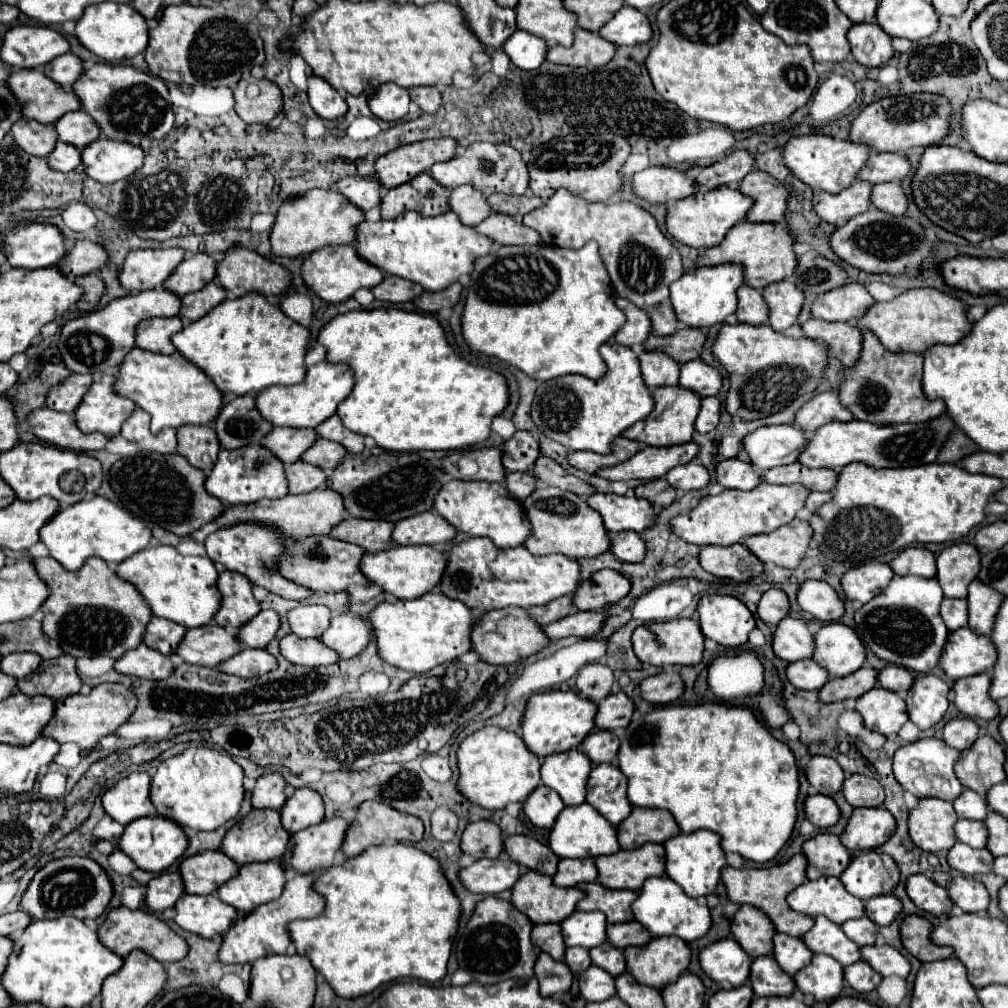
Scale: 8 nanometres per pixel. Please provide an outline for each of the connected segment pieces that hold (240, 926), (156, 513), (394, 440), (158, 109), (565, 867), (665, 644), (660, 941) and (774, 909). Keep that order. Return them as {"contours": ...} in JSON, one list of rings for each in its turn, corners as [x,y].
{"contours":[[[[314,874],[294,876],[292,880],[286,882],[286,888],[278,900],[262,904],[246,916],[238,916],[234,924],[228,928],[228,932],[222,934],[218,960],[222,964],[248,964],[264,956],[286,954],[286,948],[290,946],[286,926],[298,918],[314,918],[324,910],[324,900],[312,892],[314,880],[316,880]]],[[[138,452],[134,456],[120,458],[110,468],[110,484],[116,492],[116,496],[120,498],[120,502],[124,504],[124,508],[130,510],[142,522],[146,522],[150,526],[160,526],[164,530],[170,530],[176,536],[188,536],[188,534],[200,530],[202,526],[214,522],[218,518],[218,514],[224,512],[224,504],[218,498],[214,498],[212,494],[206,492],[204,480],[206,480],[204,472],[194,468],[184,456],[180,456],[176,452],[168,454],[168,456],[160,456],[156,452]]],[[[378,308],[378,310],[356,310],[356,312],[346,312],[346,314],[340,314],[336,318],[332,318],[322,330],[320,330],[320,336],[318,336],[318,344],[326,346],[328,350],[328,360],[332,362],[346,362],[352,372],[354,372],[354,378],[356,378],[356,384],[354,384],[354,390],[350,392],[350,396],[338,406],[338,416],[342,418],[344,426],[352,432],[358,432],[358,434],[364,434],[364,436],[372,436],[376,440],[376,444],[384,450],[392,450],[392,452],[412,452],[412,450],[460,450],[462,446],[476,446],[476,444],[482,444],[484,440],[490,438],[490,432],[492,432],[492,420],[496,416],[500,416],[506,406],[508,406],[508,400],[510,400],[510,394],[508,394],[508,382],[502,374],[490,370],[490,368],[482,368],[482,366],[476,366],[476,364],[470,364],[466,362],[460,354],[456,354],[448,340],[446,340],[446,334],[444,334],[444,328],[440,326],[440,322],[436,320],[436,316],[430,316],[430,314],[424,314],[424,312],[404,312],[404,310],[396,310],[396,308]]],[[[98,62],[82,72],[72,84],[72,90],[80,98],[82,110],[94,118],[102,136],[108,140],[122,140],[140,146],[144,140],[152,142],[164,138],[174,126],[174,108],[166,84],[158,76],[138,72],[132,66]]],[[[562,858],[558,862],[558,872],[554,874],[554,884],[556,886],[576,886],[582,882],[594,882],[598,876],[594,860],[582,858],[582,860],[570,860]]],[[[678,618],[668,622],[650,622],[644,626],[638,626],[632,634],[634,654],[644,662],[652,666],[690,666],[698,664],[702,660],[704,652],[704,636],[700,632],[700,626],[692,618]]],[[[674,936],[652,938],[644,946],[624,948],[626,970],[642,986],[662,990],[674,982],[690,962],[690,948]]],[[[794,854],[786,864],[772,866],[772,868],[732,868],[732,866],[722,868],[722,882],[732,902],[750,904],[762,910],[774,924],[776,932],[790,934],[794,938],[804,936],[814,926],[814,918],[804,914],[794,914],[790,906],[786,906],[786,894],[796,886],[800,886],[804,878],[806,878],[806,858],[802,854]]]]}

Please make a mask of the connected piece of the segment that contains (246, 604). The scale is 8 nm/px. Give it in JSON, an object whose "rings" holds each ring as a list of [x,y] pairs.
{"rings":[[[226,570],[218,576],[218,590],[222,592],[222,606],[214,616],[218,626],[236,632],[258,614],[260,602],[254,598],[246,576]]]}

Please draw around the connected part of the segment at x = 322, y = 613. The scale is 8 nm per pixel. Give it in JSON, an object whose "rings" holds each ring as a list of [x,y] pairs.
{"rings":[[[298,606],[288,614],[294,634],[300,638],[318,638],[330,626],[332,612],[326,606]]]}

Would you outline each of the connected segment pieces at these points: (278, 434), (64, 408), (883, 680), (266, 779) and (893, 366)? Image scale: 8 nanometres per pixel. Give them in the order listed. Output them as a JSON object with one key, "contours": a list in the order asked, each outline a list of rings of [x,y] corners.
{"contours":[[[[280,426],[266,436],[264,446],[270,446],[270,450],[274,450],[274,454],[282,458],[282,462],[290,464],[296,462],[316,440],[318,440],[316,430],[294,430]]],[[[72,374],[68,376],[62,384],[54,386],[50,392],[48,392],[48,408],[54,408],[58,412],[74,412],[84,394],[88,392],[92,384],[92,376],[90,374]]],[[[888,664],[886,668],[882,668],[878,672],[878,686],[884,688],[884,690],[890,690],[890,692],[896,692],[902,698],[906,696],[908,688],[912,686],[912,680],[914,678],[906,668],[900,668],[900,666],[894,666],[894,664]]],[[[264,774],[256,780],[252,790],[252,808],[254,810],[280,810],[286,802],[284,796],[284,780],[278,774]]],[[[864,330],[864,348],[856,368],[846,370],[846,378],[840,384],[842,404],[856,416],[856,420],[874,424],[898,424],[898,422],[926,422],[944,414],[944,400],[928,400],[922,390],[922,354],[914,352],[890,352],[880,340]]]]}

